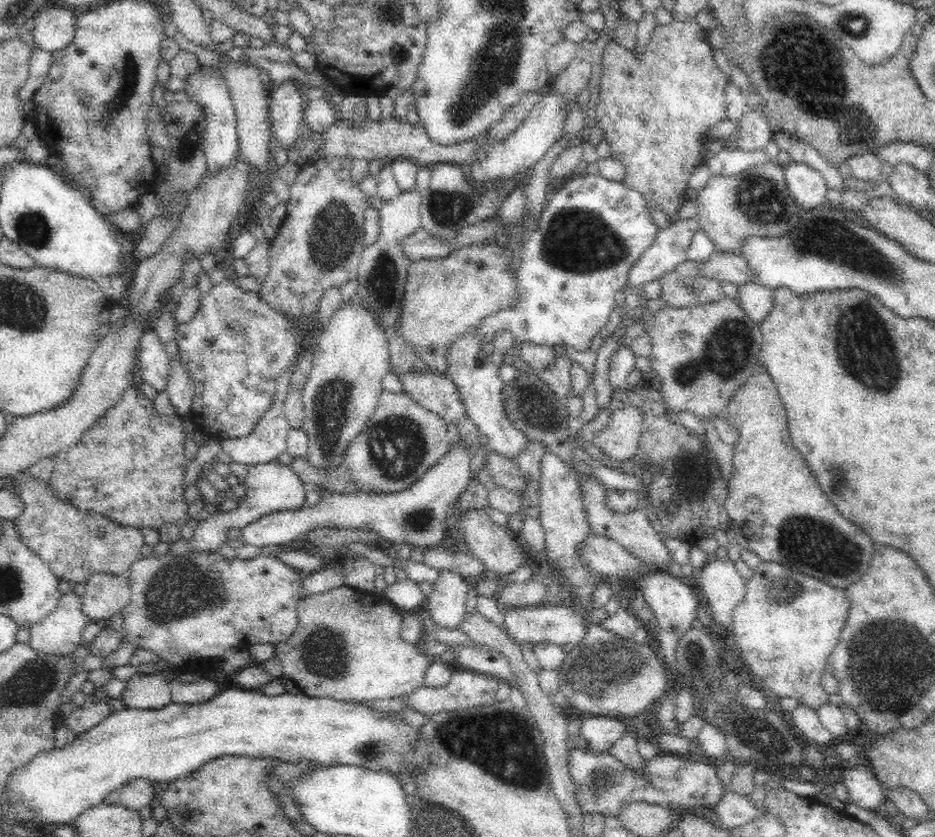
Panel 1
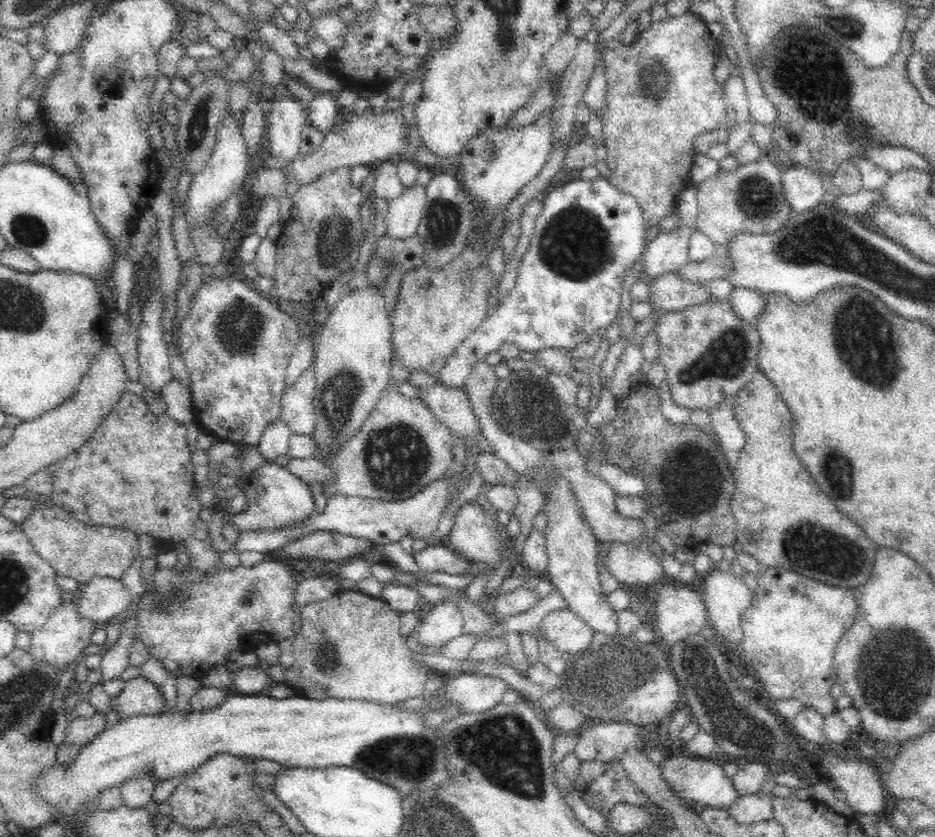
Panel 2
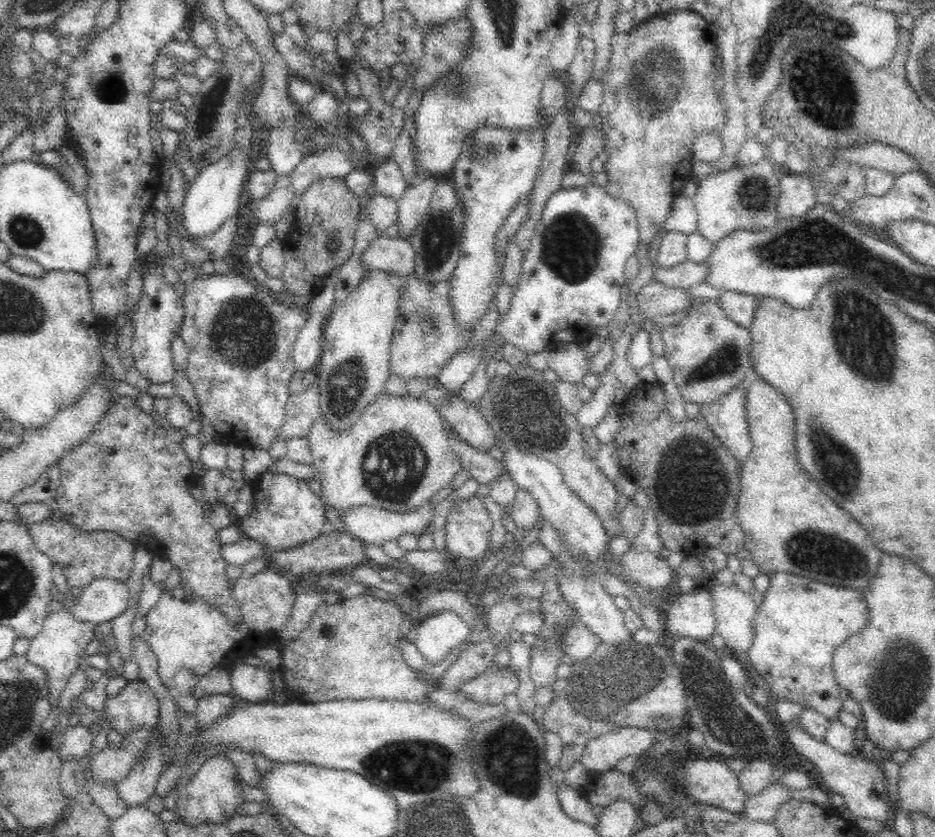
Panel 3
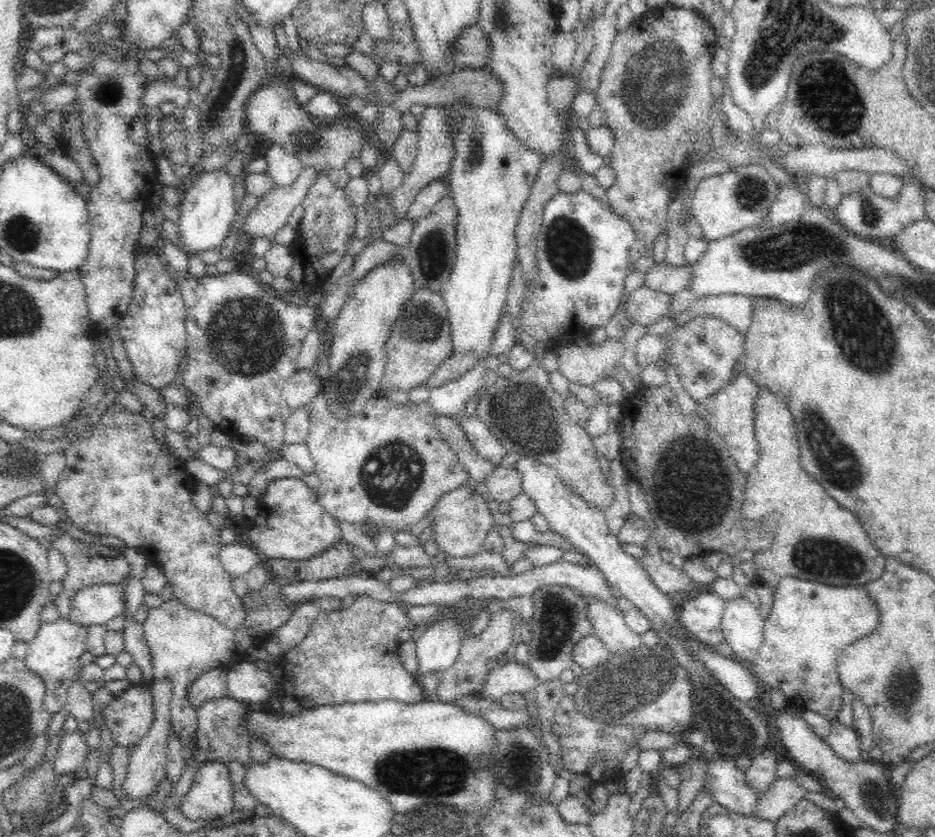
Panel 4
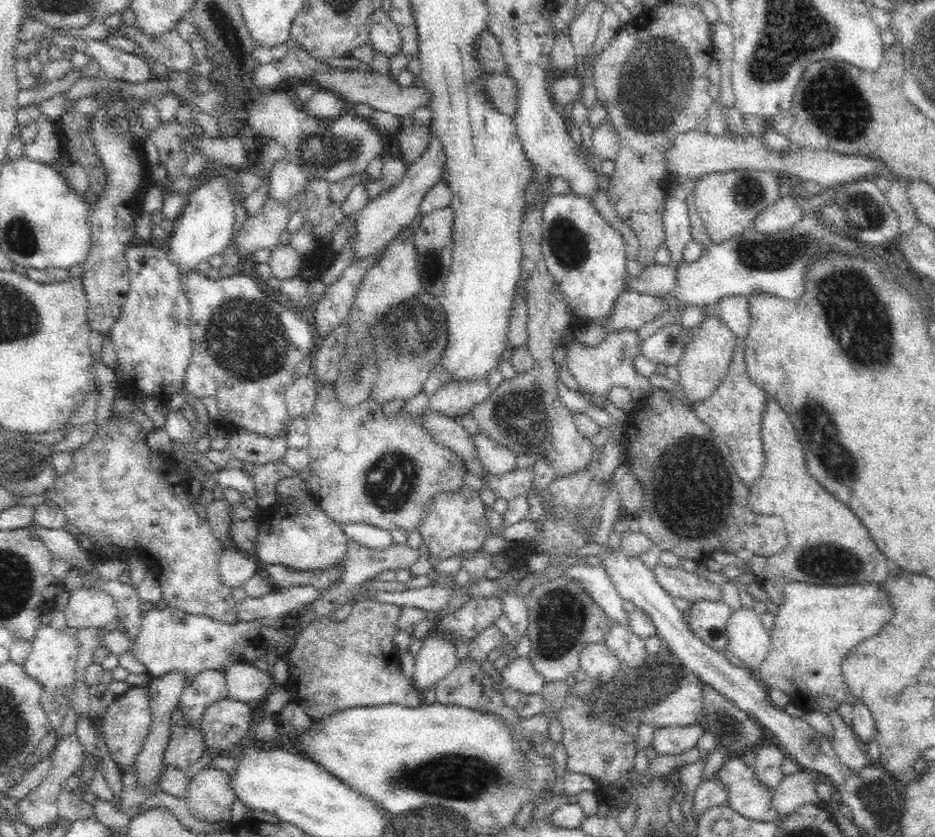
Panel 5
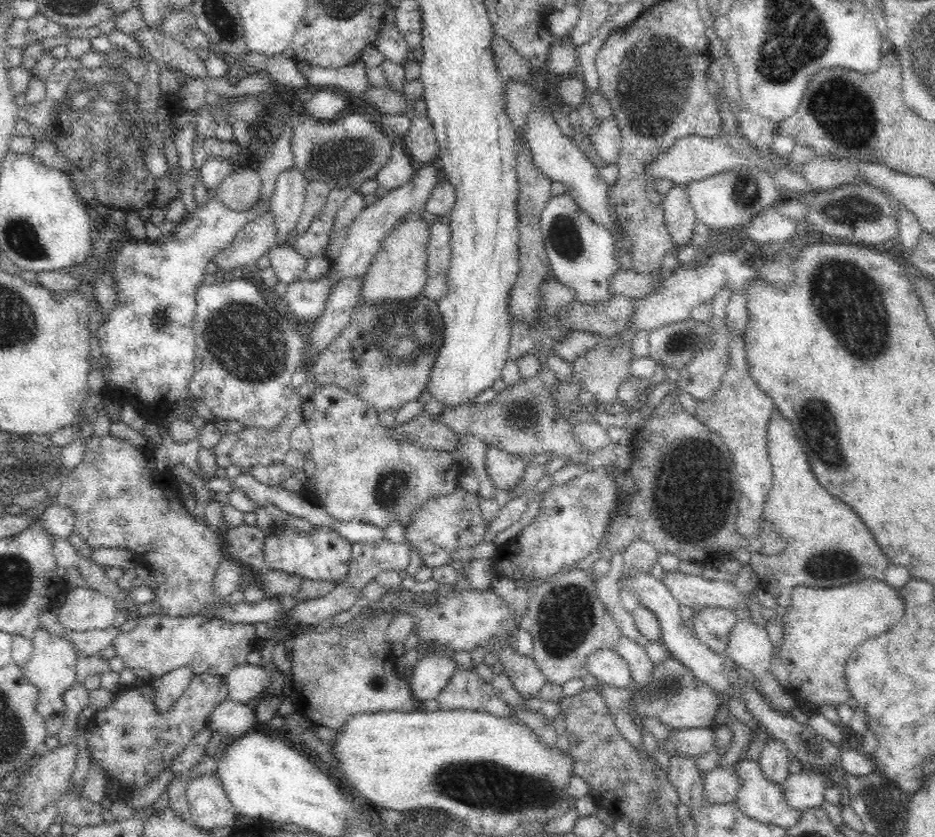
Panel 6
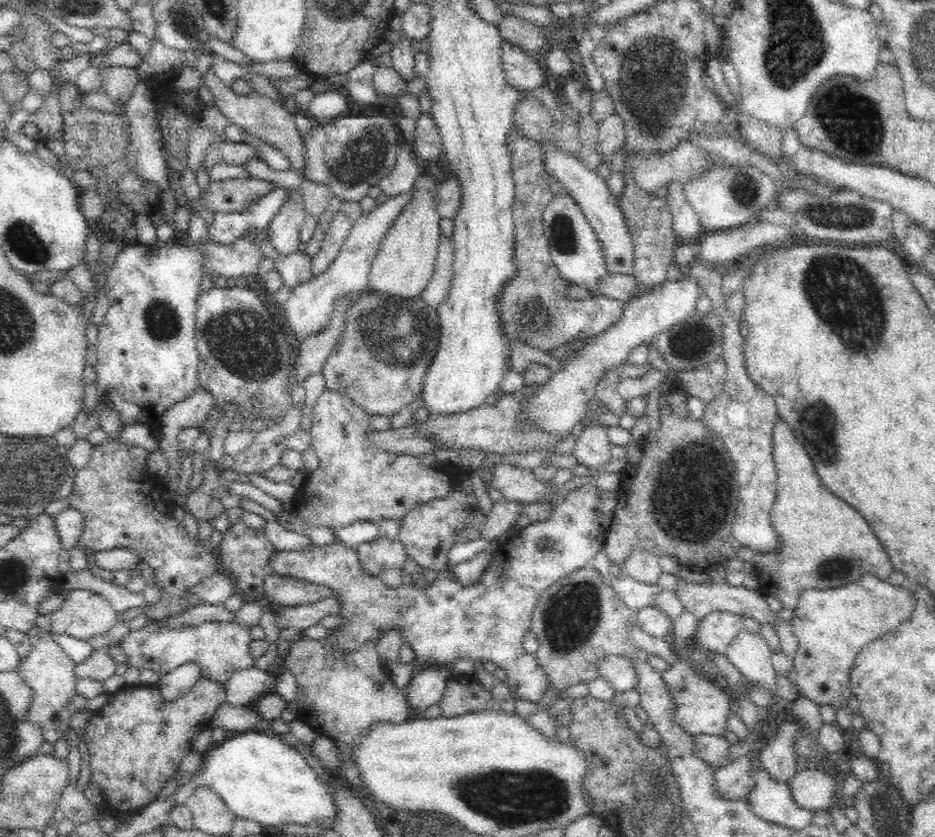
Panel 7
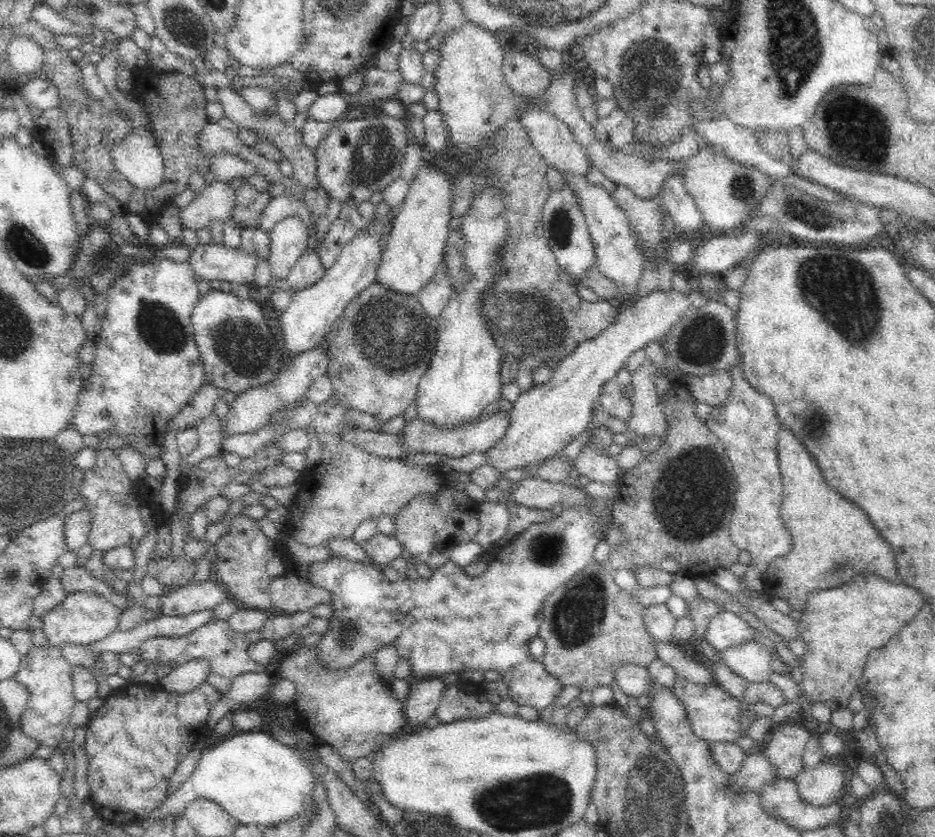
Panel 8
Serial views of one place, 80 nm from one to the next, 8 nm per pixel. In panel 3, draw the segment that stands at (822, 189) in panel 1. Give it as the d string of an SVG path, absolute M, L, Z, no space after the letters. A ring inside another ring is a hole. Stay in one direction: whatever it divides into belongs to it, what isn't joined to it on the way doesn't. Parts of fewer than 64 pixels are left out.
M784 173L779 178L779 194L776 200L776 220L802 216L815 203L815 191L807 175Z

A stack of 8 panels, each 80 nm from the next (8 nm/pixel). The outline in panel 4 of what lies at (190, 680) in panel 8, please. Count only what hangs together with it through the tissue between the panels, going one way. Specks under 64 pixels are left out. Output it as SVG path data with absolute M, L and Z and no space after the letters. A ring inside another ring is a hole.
M172 679L154 680L149 686L152 695L153 720L145 737L131 752L127 775L122 786L124 792L126 792L126 798L133 799L135 802L139 799L144 800L145 796L154 792L164 779L169 736L171 735Z

